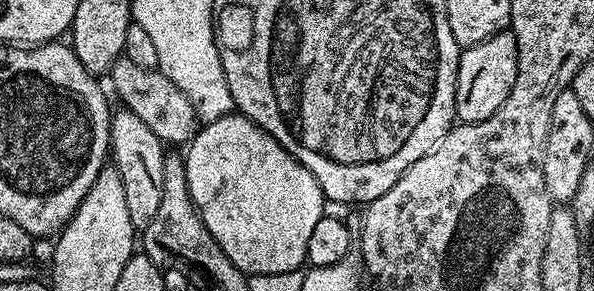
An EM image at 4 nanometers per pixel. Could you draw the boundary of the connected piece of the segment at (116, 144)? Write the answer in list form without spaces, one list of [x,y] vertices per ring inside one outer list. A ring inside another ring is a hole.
[[[126,107],[120,112],[113,111],[110,116],[110,160],[115,164],[118,174],[122,174],[122,186],[126,189],[126,207],[130,222],[138,230],[150,226],[154,214],[158,214],[158,205],[162,198],[162,166],[166,155],[165,145]]]

